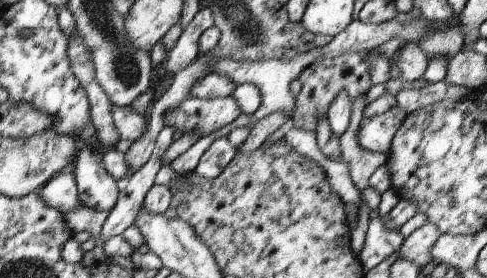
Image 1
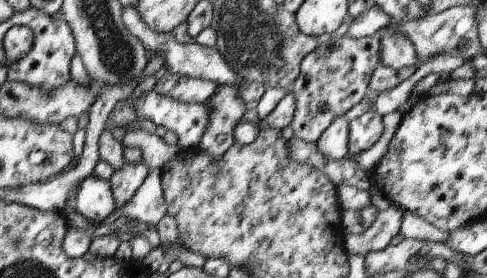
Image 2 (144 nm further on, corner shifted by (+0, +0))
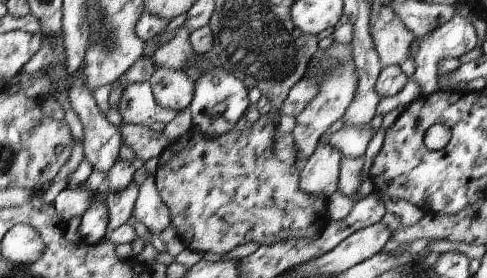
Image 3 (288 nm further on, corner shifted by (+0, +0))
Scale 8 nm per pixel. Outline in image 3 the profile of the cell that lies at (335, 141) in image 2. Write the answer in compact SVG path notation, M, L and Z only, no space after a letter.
M317 144L315 152L299 168L299 188L315 198L329 198L339 184L339 164L343 154L331 144Z

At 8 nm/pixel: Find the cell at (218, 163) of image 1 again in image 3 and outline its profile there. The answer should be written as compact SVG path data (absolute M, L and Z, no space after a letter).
M213 68L203 72L195 82L195 94L189 104L189 112L193 118L191 132L201 132L207 138L227 134L235 128L235 124L243 118L249 108L249 90L243 80L235 78L223 68Z

